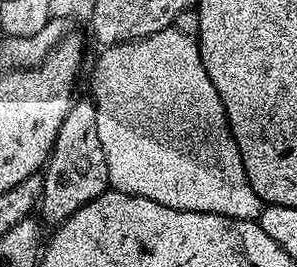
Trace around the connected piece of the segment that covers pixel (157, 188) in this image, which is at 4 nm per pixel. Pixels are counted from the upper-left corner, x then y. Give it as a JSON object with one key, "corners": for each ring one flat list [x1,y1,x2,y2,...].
{"corners":[[169,27,157,34,149,34,140,40,130,40,124,44,113,44,102,49,99,61,95,64,95,81,91,84,90,95,95,101,97,110,97,135,101,138,101,150,105,150,105,166,109,166,109,185,114,191,133,194,141,198,153,198,153,202,161,202,161,206,169,206,173,210,189,210,190,212,208,212,221,214,238,220,258,221,263,213,265,201,258,196,245,174,245,166,241,162,241,154,237,142,227,127,225,106,217,94,217,86,209,78,205,70,205,62,201,62,199,45,196,37,181,34,181,30]]}

